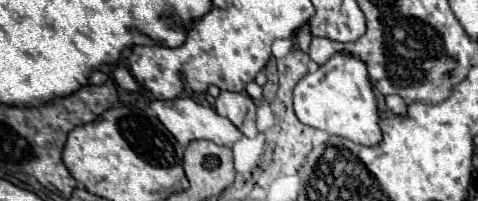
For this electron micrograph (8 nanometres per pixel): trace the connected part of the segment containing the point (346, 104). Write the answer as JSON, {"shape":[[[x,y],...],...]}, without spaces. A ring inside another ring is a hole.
{"shape":[[[336,53],[318,71],[308,73],[298,81],[294,87],[294,113],[304,125],[346,137],[360,145],[376,145],[382,139],[376,97],[368,81],[366,65],[346,53]]]}

